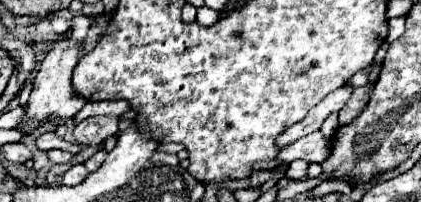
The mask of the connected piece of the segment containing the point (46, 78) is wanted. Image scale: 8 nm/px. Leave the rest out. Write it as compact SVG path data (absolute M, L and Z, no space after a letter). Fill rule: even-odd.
M65 34L63 38L59 38L57 42L53 42L51 50L47 52L45 60L41 62L41 70L37 72L35 80L33 80L33 90L27 102L27 114L25 120L37 118L41 124L55 120L55 118L73 118L75 112L79 112L85 104L83 98L75 98L73 90L69 90L69 78L73 72L73 66L79 60L79 54L83 50L83 42L81 40L73 40L69 34Z

